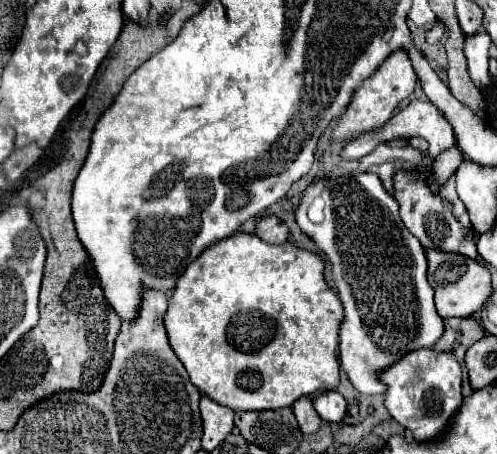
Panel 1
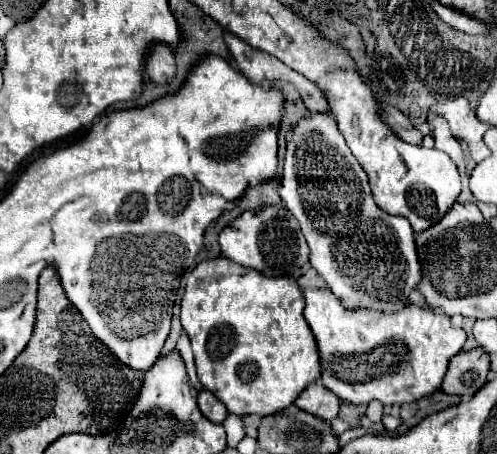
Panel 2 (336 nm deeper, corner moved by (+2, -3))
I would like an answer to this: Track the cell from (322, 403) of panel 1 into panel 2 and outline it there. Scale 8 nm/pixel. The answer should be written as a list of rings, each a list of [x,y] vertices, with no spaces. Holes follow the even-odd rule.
[[[303,289],[305,295],[305,319],[317,339],[319,357],[321,357],[321,381],[331,389],[341,401],[353,405],[367,405],[371,399],[381,401],[383,405],[395,403],[413,403],[421,397],[431,395],[441,387],[447,363],[457,355],[465,343],[465,331],[455,327],[447,315],[435,313],[433,309],[423,309],[415,303],[407,303],[395,313],[375,311],[375,309],[345,309],[337,295],[325,289]]]

